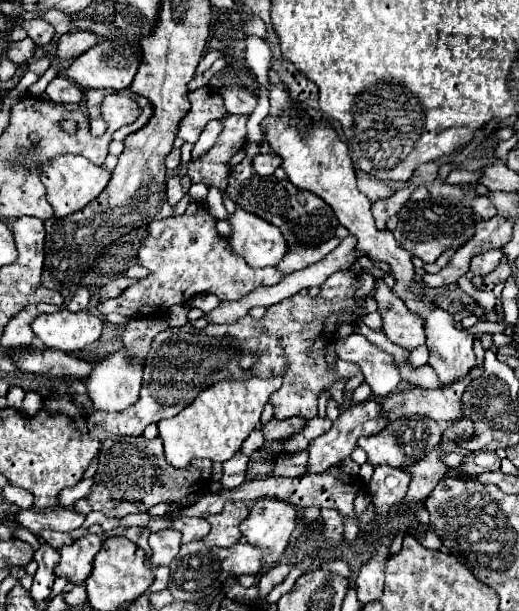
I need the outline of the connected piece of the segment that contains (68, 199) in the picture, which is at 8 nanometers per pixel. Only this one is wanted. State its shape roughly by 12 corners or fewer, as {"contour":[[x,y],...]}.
{"contour":[[83,155],[41,169],[47,201],[67,217],[97,199],[111,173]]}

